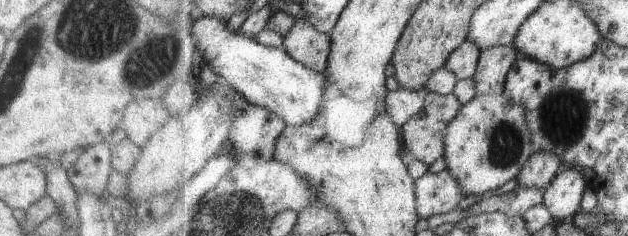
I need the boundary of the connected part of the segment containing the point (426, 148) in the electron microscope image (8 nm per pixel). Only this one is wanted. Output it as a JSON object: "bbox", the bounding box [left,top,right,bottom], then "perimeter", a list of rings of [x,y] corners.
{"bbox":[402,91,463,166],"perimeter":[[[426,91],[424,93],[425,107],[421,114],[414,116],[408,123],[402,127],[402,137],[405,139],[406,149],[413,154],[414,158],[422,161],[427,166],[433,165],[439,157],[444,157],[445,137],[448,133],[448,127],[463,108],[463,103],[459,97],[453,93],[440,95]]]}

